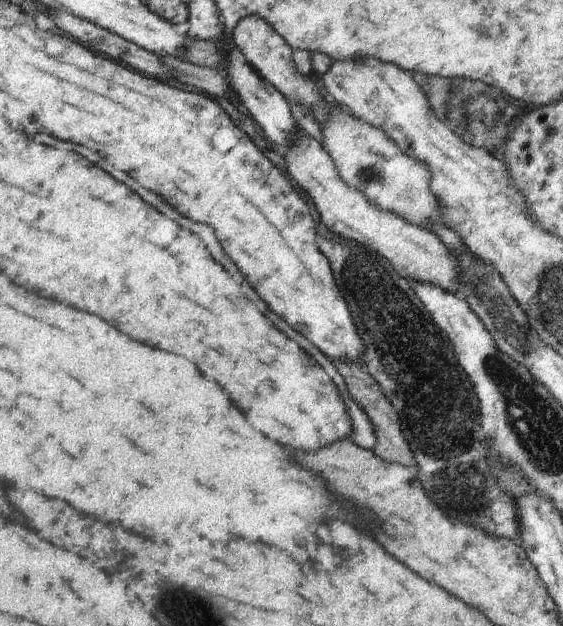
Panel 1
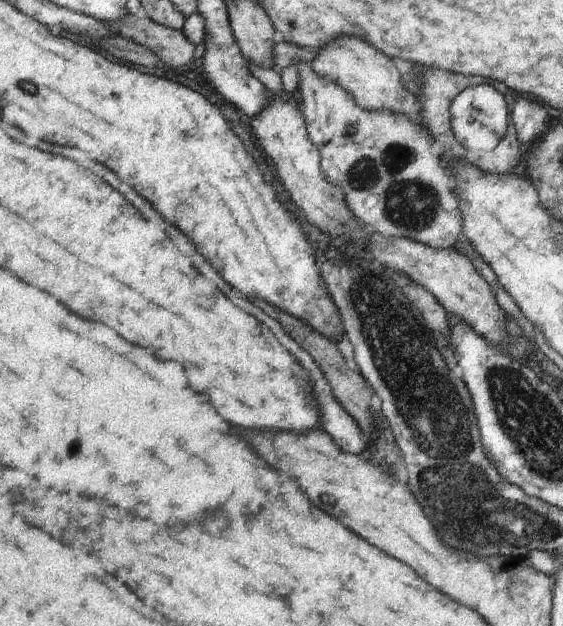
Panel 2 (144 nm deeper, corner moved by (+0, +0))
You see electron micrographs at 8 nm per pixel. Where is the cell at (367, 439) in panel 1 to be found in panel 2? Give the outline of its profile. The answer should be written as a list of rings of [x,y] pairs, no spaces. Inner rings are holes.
[[[13,126],[13,128],[9,128],[9,134],[15,138],[15,140],[21,140],[21,142],[25,142],[25,144],[33,144],[33,146],[37,146],[37,148],[41,148],[41,150],[47,150],[47,152],[55,152],[55,154],[63,154],[63,156],[69,156],[71,160],[77,160],[79,164],[83,164],[85,168],[89,168],[91,172],[97,172],[103,180],[109,180],[109,184],[113,184],[119,192],[125,192],[125,196],[129,196],[129,200],[133,200],[133,204],[137,204],[137,208],[141,210],[141,214],[143,216],[147,216],[147,218],[151,218],[151,220],[155,220],[155,222],[161,222],[161,224],[165,224],[165,232],[169,232],[171,236],[173,236],[173,240],[177,240],[177,244],[181,244],[181,248],[185,248],[185,252],[189,252],[189,256],[193,256],[193,262],[197,264],[197,268],[201,268],[201,272],[205,272],[205,276],[209,276],[209,278],[213,278],[215,280],[215,284],[223,290],[223,292],[227,292],[227,296],[229,296],[229,300],[233,300],[235,304],[241,304],[241,308],[245,308],[249,314],[253,314],[253,316],[257,316],[257,320],[261,320],[263,324],[269,324],[269,328],[273,328],[273,332],[277,332],[277,338],[281,340],[281,342],[285,342],[285,346],[293,352],[293,356],[297,356],[297,360],[301,360],[301,364],[305,364],[307,366],[307,370],[311,372],[311,378],[313,378],[313,382],[315,382],[315,388],[317,388],[317,396],[321,396],[321,410],[325,412],[325,426],[323,426],[323,432],[329,432],[331,436],[333,436],[333,440],[337,440],[337,444],[343,448],[343,450],[347,450],[349,454],[357,454],[357,456],[361,456],[361,454],[365,454],[367,452],[367,448],[369,448],[369,438],[365,436],[365,432],[363,432],[363,428],[361,428],[361,424],[355,420],[355,416],[345,408],[345,404],[341,404],[341,400],[335,396],[335,390],[333,390],[333,384],[329,382],[329,376],[325,374],[325,370],[323,370],[323,366],[321,364],[317,364],[315,360],[313,360],[313,356],[297,342],[297,340],[293,340],[291,336],[289,336],[289,332],[275,320],[275,318],[271,318],[271,316],[267,316],[261,308],[257,308],[253,302],[249,302],[245,296],[241,296],[241,292],[235,292],[235,288],[229,284],[229,282],[225,282],[223,280],[223,276],[213,268],[213,264],[209,262],[209,260],[205,260],[199,252],[197,252],[197,248],[195,248],[195,244],[193,244],[193,240],[189,240],[179,228],[175,228],[175,226],[171,226],[171,224],[167,224],[165,222],[165,218],[163,218],[163,214],[159,214],[157,210],[155,210],[155,206],[149,202],[149,200],[145,200],[143,196],[139,196],[137,194],[137,190],[135,188],[131,188],[129,184],[125,184],[113,170],[109,170],[107,166],[103,166],[103,164],[99,164],[99,162],[95,162],[91,156],[89,156],[89,152],[81,152],[81,150],[77,150],[77,148],[63,148],[63,146],[55,146],[55,144],[49,144],[49,142],[45,142],[45,140],[37,140],[37,138],[33,138],[33,136],[29,136],[27,132],[23,132],[21,128],[17,128],[17,126]]]

